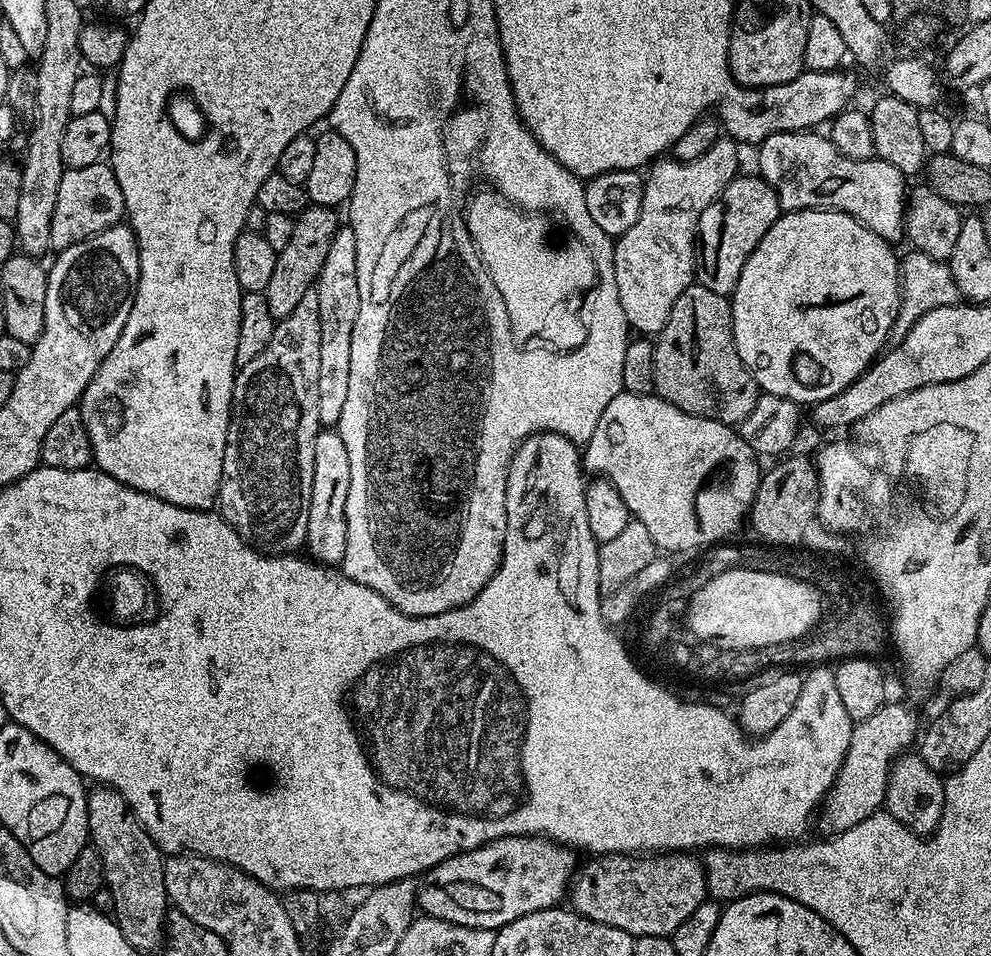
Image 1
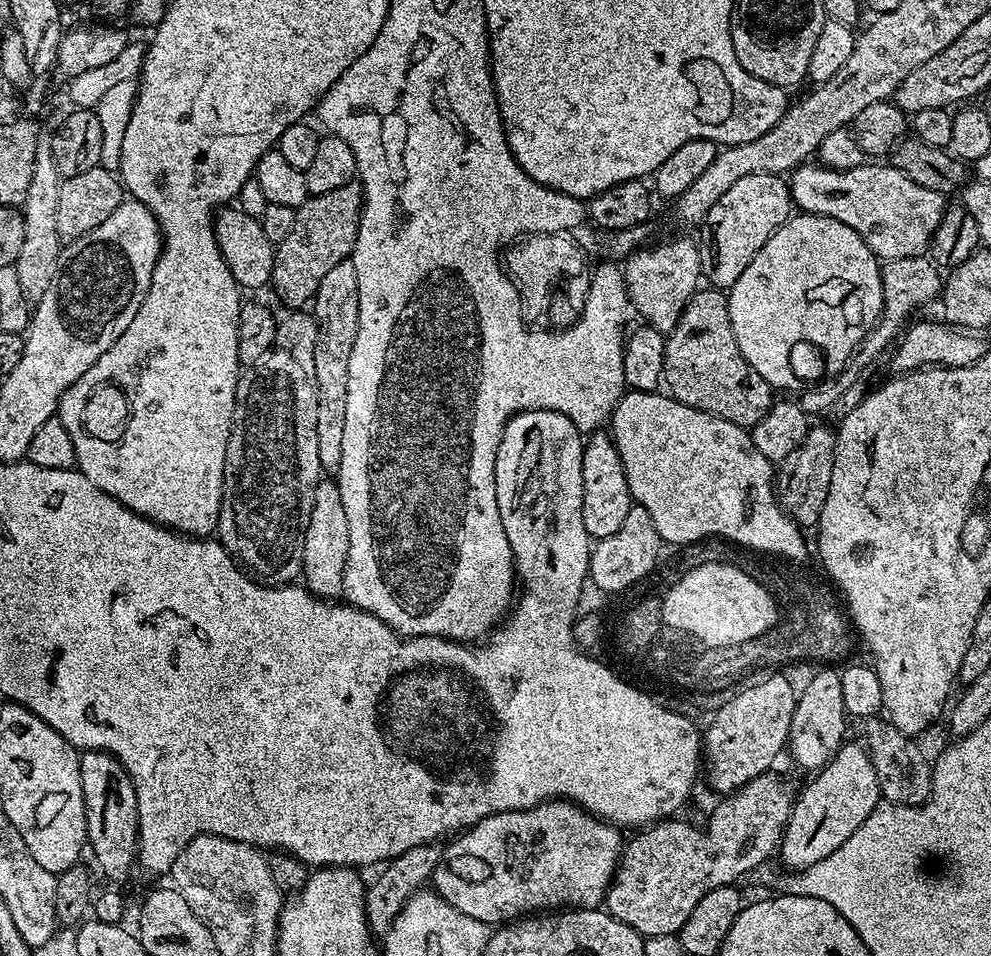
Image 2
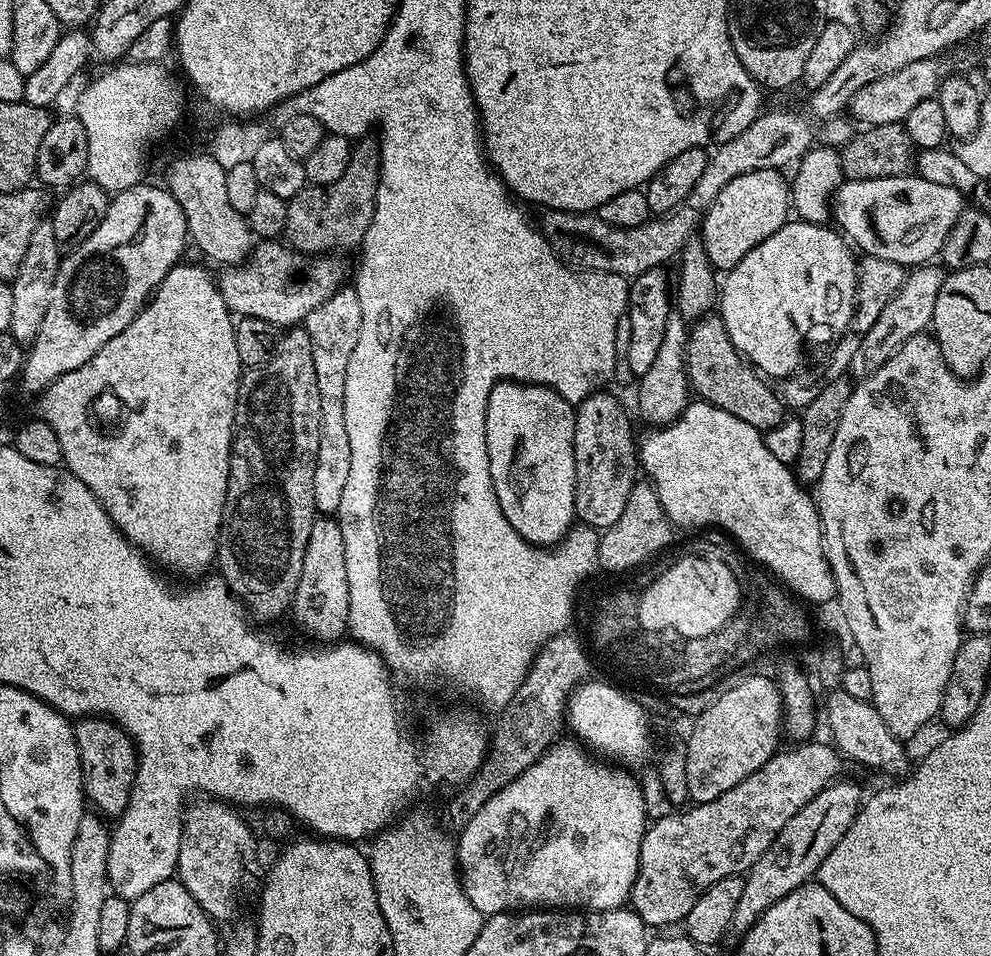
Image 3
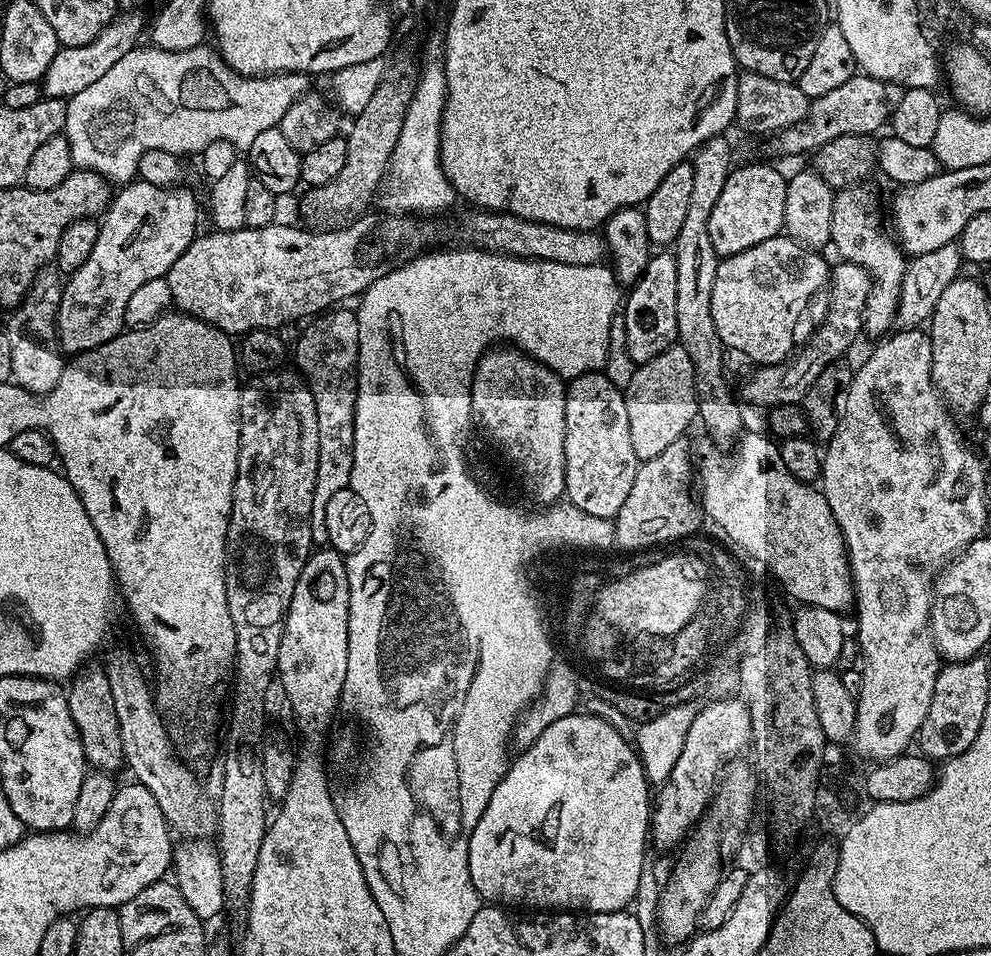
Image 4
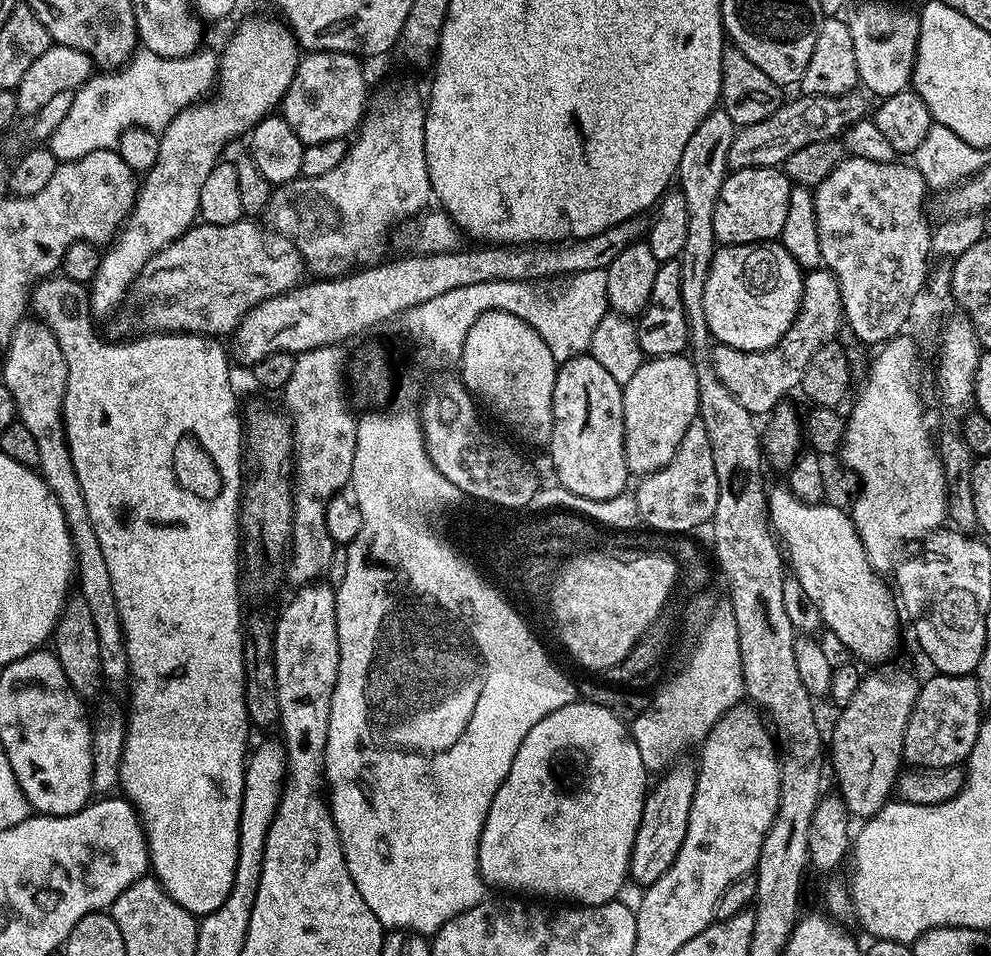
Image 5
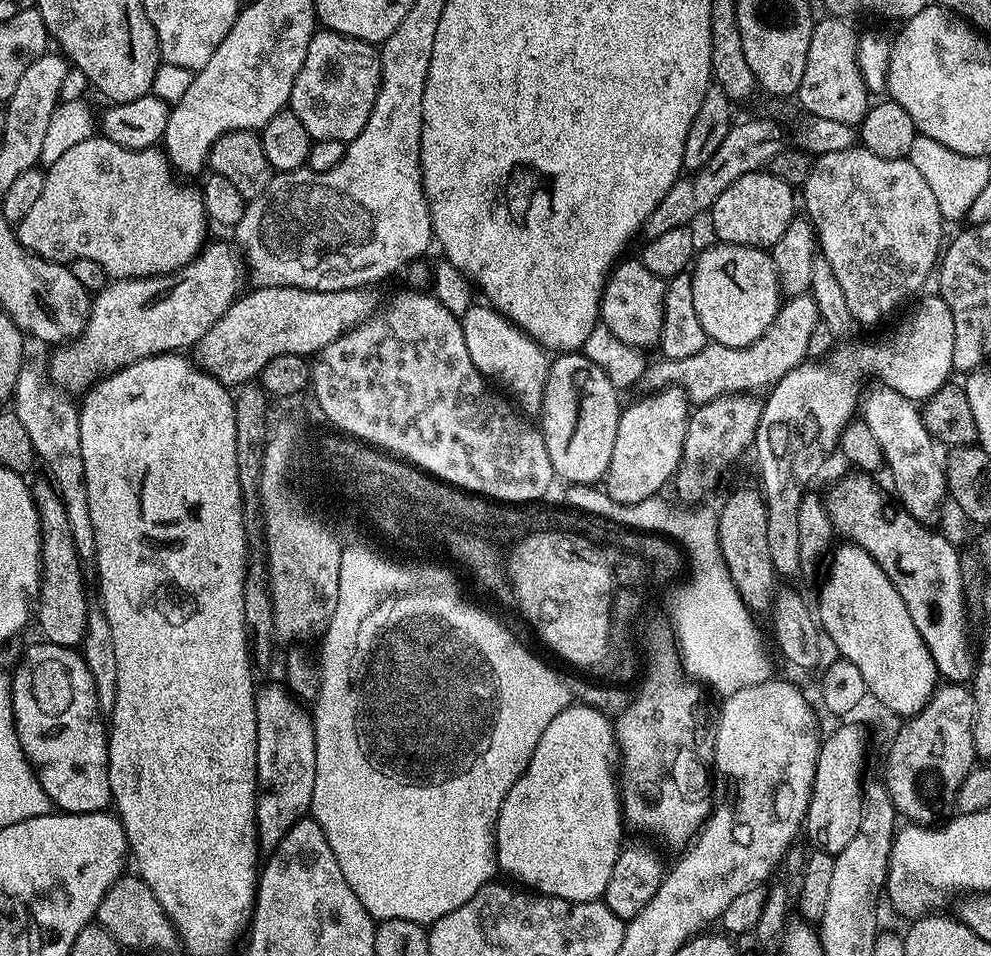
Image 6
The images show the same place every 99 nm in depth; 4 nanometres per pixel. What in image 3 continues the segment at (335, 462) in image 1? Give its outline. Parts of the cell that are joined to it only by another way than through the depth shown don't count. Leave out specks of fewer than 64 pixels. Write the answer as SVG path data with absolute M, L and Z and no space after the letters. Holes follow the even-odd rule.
M317 518L314 526L310 526L310 542L306 542L306 554L302 558L302 578L298 578L298 590L292 599L292 607L290 609L290 616L296 619L296 624L308 636L313 636L313 641L316 642L336 642L341 639L340 635L345 635L348 632L348 611L350 610L350 582L346 582L346 546L344 545L344 535L340 529L339 519L332 518L332 520L324 520L324 518Z

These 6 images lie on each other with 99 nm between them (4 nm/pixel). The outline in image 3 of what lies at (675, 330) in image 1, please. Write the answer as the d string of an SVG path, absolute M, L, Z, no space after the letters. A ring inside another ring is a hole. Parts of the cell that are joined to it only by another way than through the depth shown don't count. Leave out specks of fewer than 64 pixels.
M709 314L691 325L684 361L691 391L699 399L726 410L726 414L734 414L742 422L750 422L750 426L763 433L785 420L786 405L777 389L771 388L771 383L740 355L719 315Z

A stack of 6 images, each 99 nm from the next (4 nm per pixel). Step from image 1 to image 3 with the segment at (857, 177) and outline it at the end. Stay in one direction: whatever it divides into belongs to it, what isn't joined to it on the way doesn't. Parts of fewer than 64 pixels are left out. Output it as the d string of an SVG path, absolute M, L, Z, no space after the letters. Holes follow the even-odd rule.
M919 174L891 176L890 178L845 179L830 201L830 216L835 227L865 256L886 258L886 262L898 262L905 266L924 266L939 257L946 242L946 234L958 222L966 207L965 193L954 186L941 186L938 182L926 182Z

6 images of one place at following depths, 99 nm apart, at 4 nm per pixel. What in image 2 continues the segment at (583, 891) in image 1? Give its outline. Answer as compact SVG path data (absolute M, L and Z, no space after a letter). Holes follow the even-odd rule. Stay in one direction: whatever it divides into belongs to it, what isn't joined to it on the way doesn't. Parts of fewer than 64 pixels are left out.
M769 770L764 775L746 782L735 792L725 795L724 800L708 816L705 828L695 828L680 818L665 818L643 830L637 831L632 841L623 845L620 860L616 864L616 872L612 875L612 884L608 887L608 895L604 897L603 907L618 922L630 926L635 932L647 938L649 936L671 936L679 933L680 927L690 918L690 910L698 906L698 902L710 890L718 886L736 884L747 872L755 873L760 863L768 855L775 853L778 841L784 837L784 827L792 813L792 804L797 793L792 792L792 784L775 776Z

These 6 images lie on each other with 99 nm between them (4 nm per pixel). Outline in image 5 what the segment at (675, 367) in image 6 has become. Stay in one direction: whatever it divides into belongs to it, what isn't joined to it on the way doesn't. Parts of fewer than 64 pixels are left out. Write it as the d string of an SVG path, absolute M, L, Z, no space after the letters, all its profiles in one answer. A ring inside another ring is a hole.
M821 266L809 271L804 278L804 293L800 299L800 309L786 334L773 348L761 352L738 350L734 346L717 343L710 352L710 363L714 374L746 406L753 417L771 413L792 391L801 387L803 374L810 358L824 343L835 341L840 335L840 326L845 323L842 294L835 274Z

